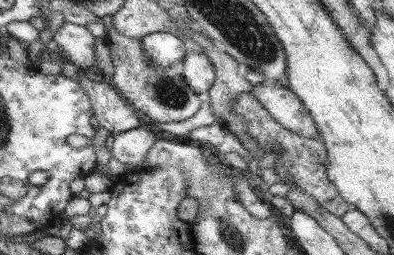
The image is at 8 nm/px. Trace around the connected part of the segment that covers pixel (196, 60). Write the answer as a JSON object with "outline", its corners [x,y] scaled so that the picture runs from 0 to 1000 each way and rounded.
{"outline":[[[480,204],[464,235],[459,275],[467,286],[470,318],[518,380],[553,306],[546,263],[520,204]]]}

